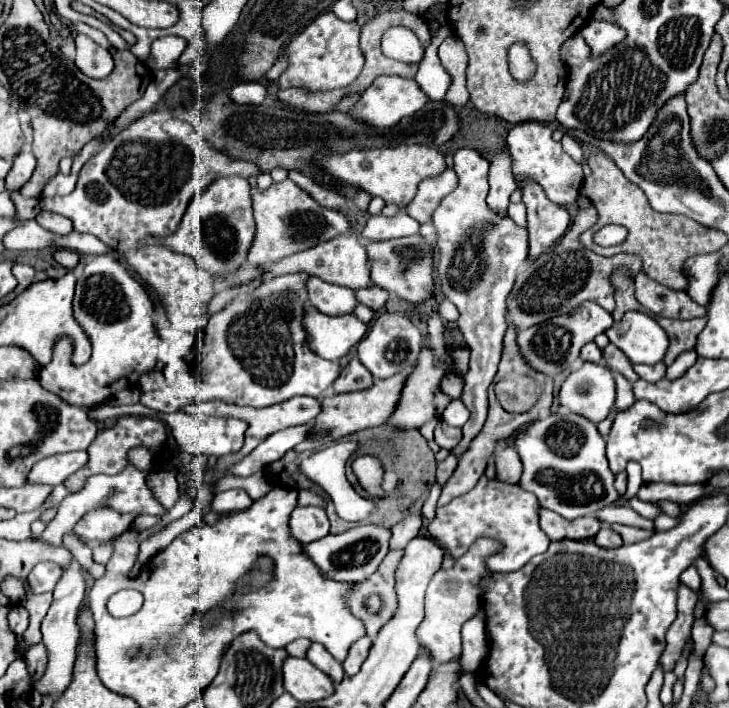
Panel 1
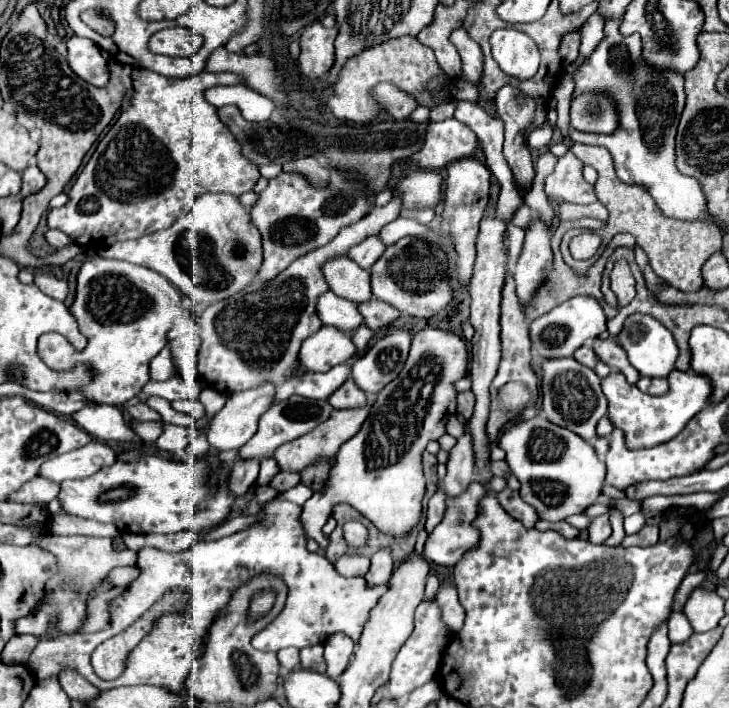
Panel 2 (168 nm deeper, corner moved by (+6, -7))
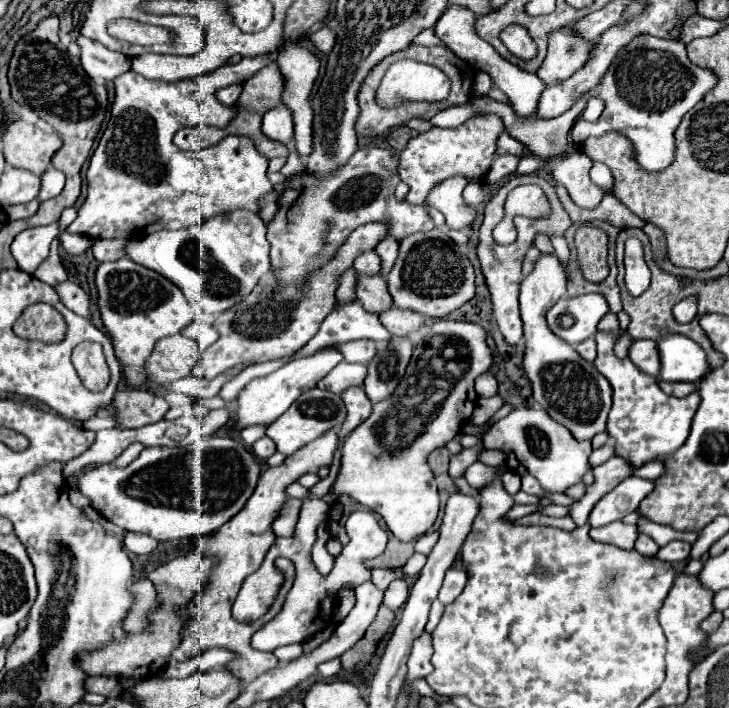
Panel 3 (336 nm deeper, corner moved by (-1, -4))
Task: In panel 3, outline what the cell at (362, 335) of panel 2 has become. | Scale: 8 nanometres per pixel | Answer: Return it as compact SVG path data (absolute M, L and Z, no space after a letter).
M370 339L350 341L350 343L342 343L342 345L334 345L334 347L342 353L342 357L348 363L368 363L376 355L376 343Z

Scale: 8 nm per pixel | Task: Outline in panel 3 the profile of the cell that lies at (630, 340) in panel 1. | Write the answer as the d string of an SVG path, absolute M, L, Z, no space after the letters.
M668 333L656 341L662 359L660 377L664 381L692 381L698 383L712 367L706 353L692 339L676 333Z

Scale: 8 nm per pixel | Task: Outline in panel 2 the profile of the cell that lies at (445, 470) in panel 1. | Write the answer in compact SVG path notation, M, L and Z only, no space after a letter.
M441 484L437 486L437 492L429 498L429 504L427 504L427 522L425 522L425 530L431 532L443 518L443 512L445 512L445 498L447 494L443 492Z

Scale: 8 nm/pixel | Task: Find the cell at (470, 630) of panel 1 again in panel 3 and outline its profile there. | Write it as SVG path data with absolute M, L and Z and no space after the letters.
M452 567L452 571L446 571L446 577L444 577L444 583L442 583L442 587L440 587L438 599L440 599L444 605L452 603L452 599L456 599L456 597L462 593L466 581L468 581L466 571Z

